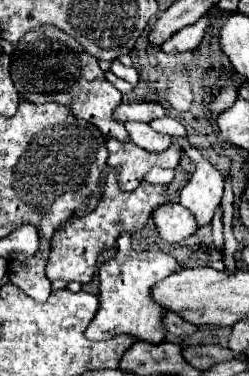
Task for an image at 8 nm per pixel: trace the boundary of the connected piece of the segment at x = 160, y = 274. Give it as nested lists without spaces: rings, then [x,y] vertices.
[[[122,233],[117,240],[118,256],[100,266],[100,294],[98,294],[98,312],[84,336],[88,340],[110,340],[118,334],[128,334],[138,342],[158,344],[166,338],[162,330],[160,316],[166,312],[150,300],[150,288],[162,278],[178,270],[178,264],[172,256],[164,252],[136,252],[131,247],[131,234]]]

